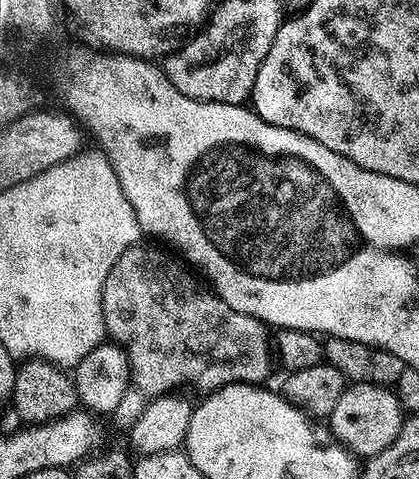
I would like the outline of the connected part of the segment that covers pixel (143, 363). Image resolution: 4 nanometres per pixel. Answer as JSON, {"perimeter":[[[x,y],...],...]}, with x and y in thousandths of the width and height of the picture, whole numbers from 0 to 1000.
{"perimeter":[[[327,507],[313,514],[286,539],[282,566],[270,568],[260,580],[258,618],[251,622],[248,656],[253,660],[253,695],[274,718],[294,724],[308,745],[315,764],[315,793],[313,808],[305,812],[301,825],[286,833],[282,850],[272,856],[274,871],[298,879],[298,889],[310,891],[339,866],[344,854],[363,837],[375,837],[377,831],[394,825],[418,823],[437,804],[468,802],[473,810],[484,816],[513,816],[535,804],[621,804],[649,779],[649,754],[654,762],[654,712],[644,701],[642,681],[632,678],[628,670],[606,666],[597,658],[578,658],[578,649],[558,649],[558,641],[549,641],[549,633],[539,633],[511,610],[437,543],[408,537],[408,526],[389,528],[382,520],[360,520],[346,507]]]}

